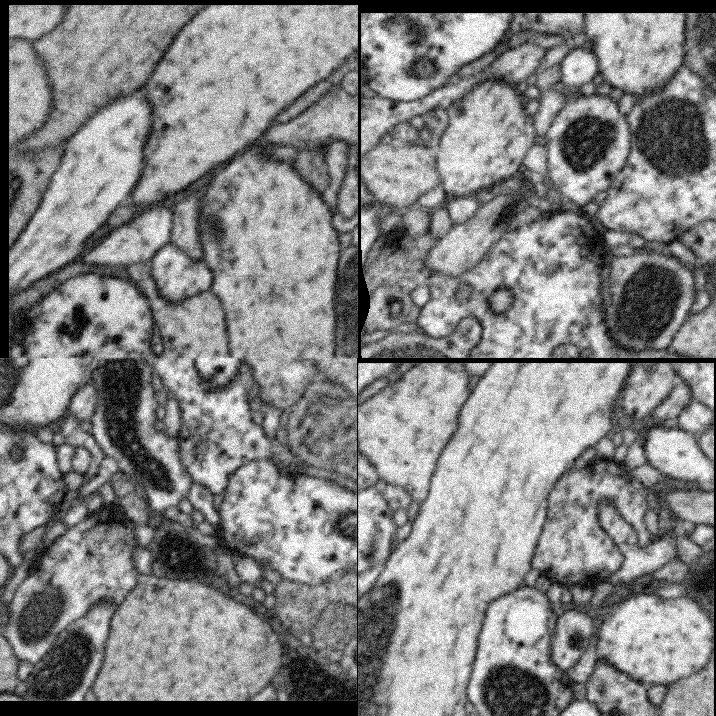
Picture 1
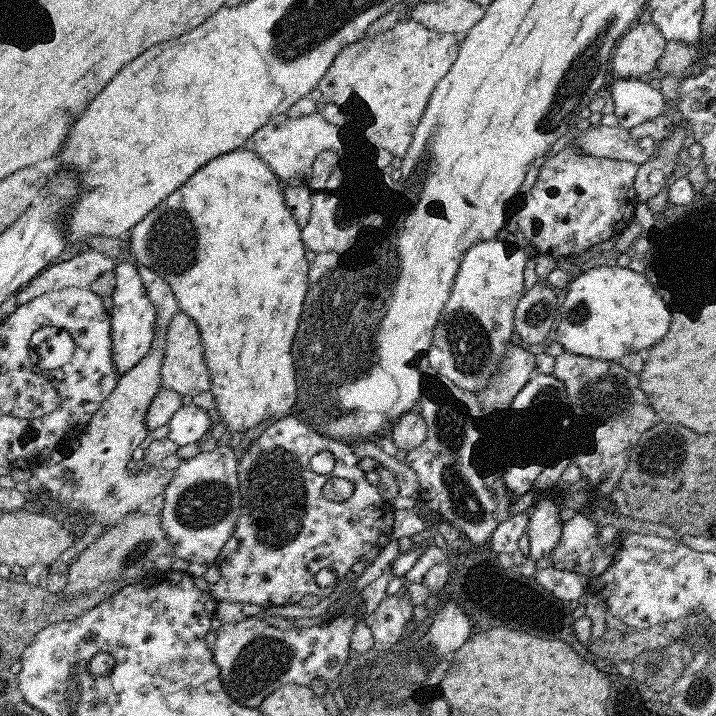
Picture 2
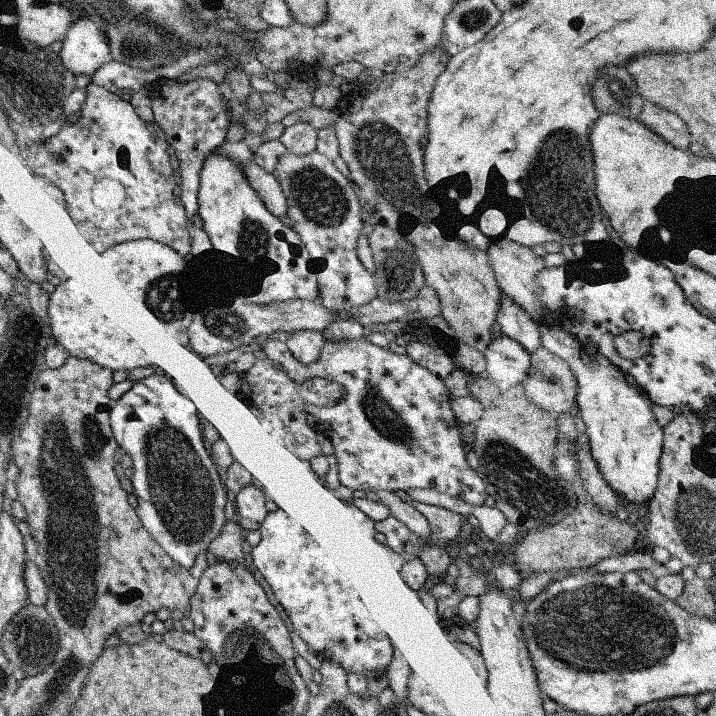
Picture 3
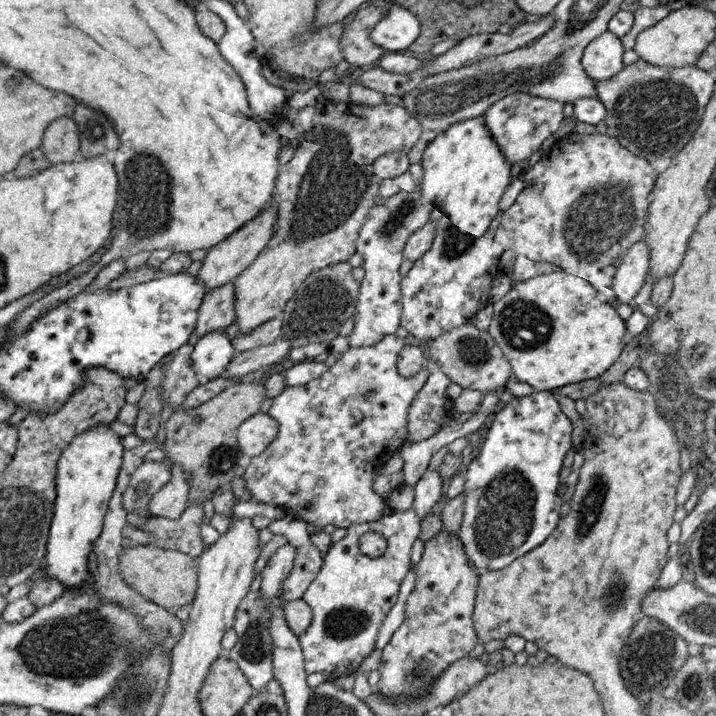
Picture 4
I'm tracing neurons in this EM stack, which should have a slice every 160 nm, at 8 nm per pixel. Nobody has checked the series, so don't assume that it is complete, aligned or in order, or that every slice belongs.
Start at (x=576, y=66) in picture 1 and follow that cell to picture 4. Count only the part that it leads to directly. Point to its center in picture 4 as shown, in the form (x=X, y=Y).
(x=213, y=352)

